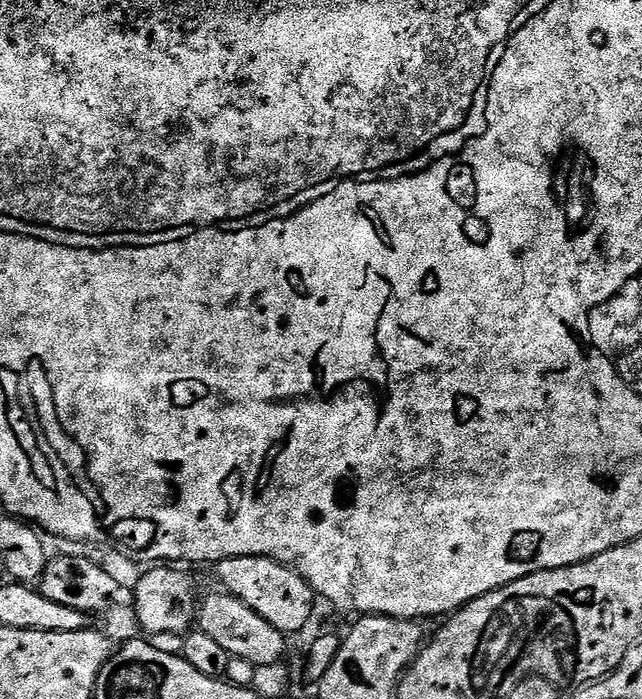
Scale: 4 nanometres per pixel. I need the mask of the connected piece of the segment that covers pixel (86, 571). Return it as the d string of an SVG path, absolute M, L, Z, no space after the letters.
M56 556L49 559L45 567L43 579L38 584L39 591L44 593L50 602L58 602L58 606L70 606L70 610L87 612L89 617L96 616L128 616L133 615L136 607L136 593L131 587L128 588L112 572L107 572L100 564L95 564L88 556Z

